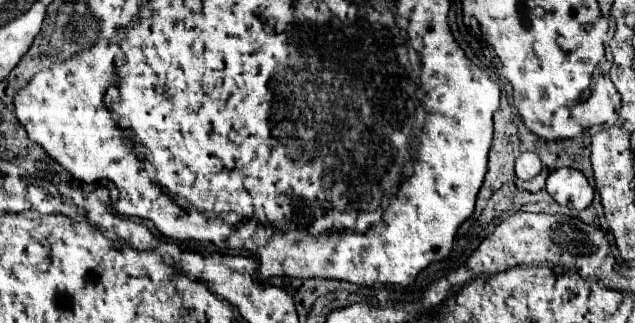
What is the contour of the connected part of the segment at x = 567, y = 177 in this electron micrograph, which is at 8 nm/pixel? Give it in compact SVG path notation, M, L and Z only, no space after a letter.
M570 167L550 173L546 189L556 203L572 209L586 209L594 199L594 189L590 187L588 179L578 169Z

